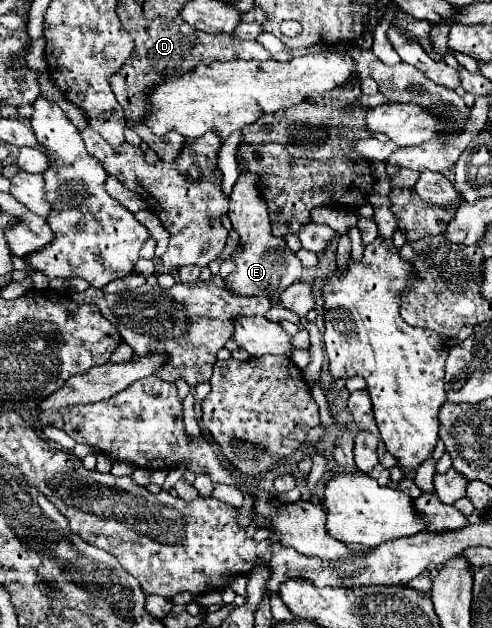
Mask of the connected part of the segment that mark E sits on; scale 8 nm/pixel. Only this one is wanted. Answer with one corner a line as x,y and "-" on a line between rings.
241,173
237,185
233,187
233,193
229,197
229,219
233,223
233,229
239,233
239,245
241,251
233,257
235,269
233,273
227,277
227,287
237,293
237,295
261,295
265,293
267,297
275,297
281,295
291,283
301,279
303,273
303,265
301,261
295,257
295,253
287,247
285,239
275,237
271,233
271,225
269,225
269,217
267,217
267,209
265,209
265,201
261,201
261,197
257,197
257,189
253,189
253,177
249,177
249,173

